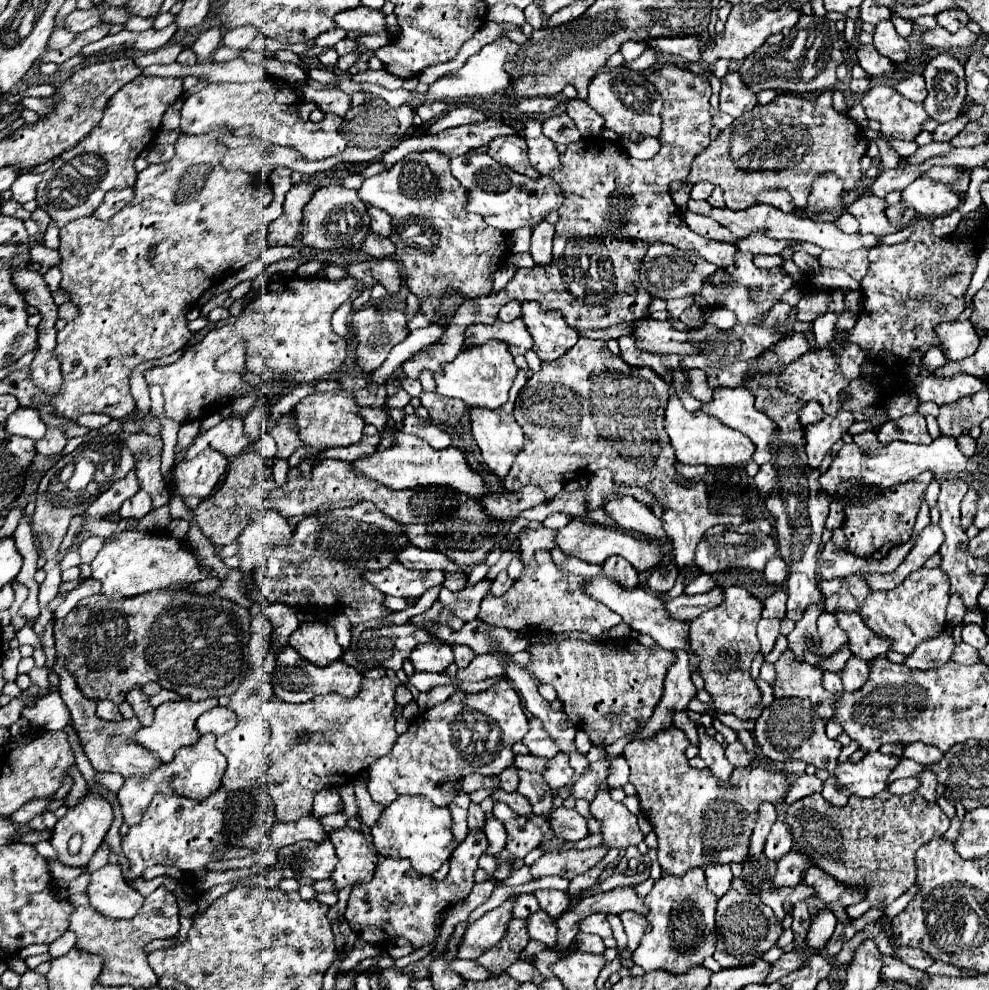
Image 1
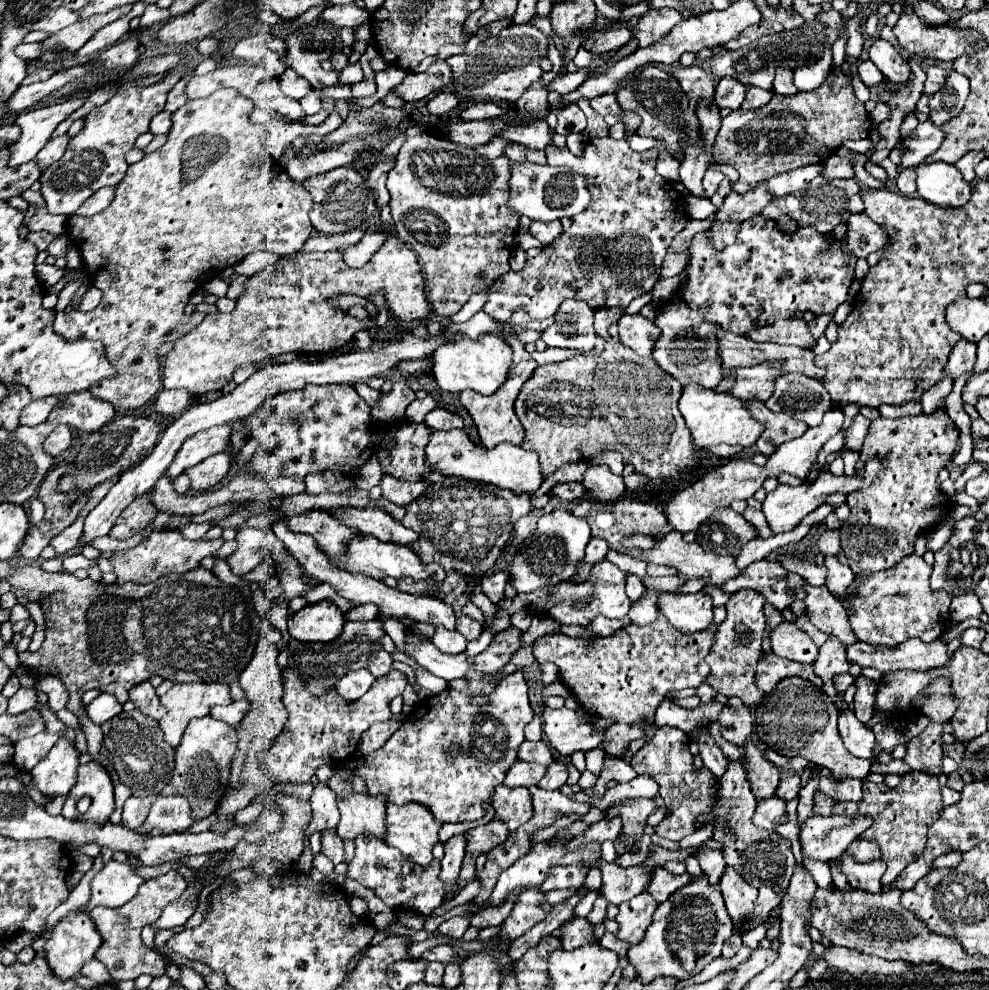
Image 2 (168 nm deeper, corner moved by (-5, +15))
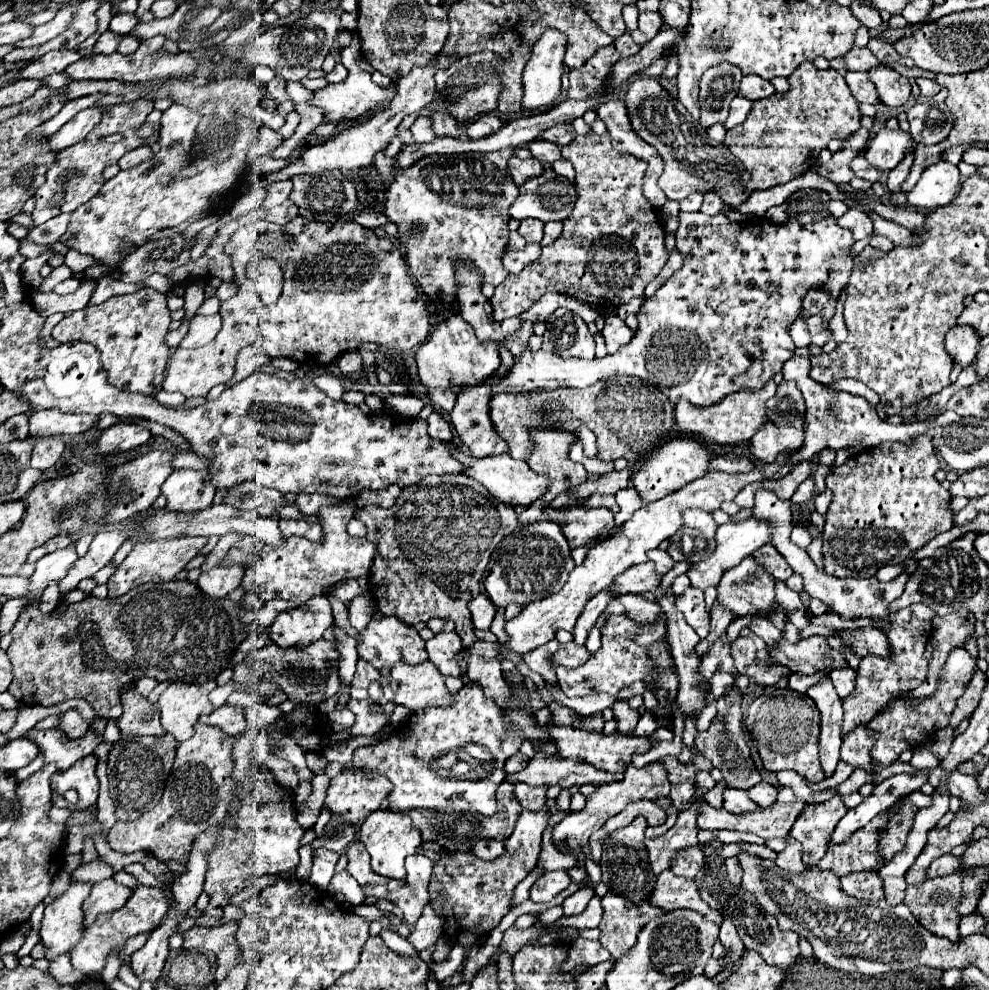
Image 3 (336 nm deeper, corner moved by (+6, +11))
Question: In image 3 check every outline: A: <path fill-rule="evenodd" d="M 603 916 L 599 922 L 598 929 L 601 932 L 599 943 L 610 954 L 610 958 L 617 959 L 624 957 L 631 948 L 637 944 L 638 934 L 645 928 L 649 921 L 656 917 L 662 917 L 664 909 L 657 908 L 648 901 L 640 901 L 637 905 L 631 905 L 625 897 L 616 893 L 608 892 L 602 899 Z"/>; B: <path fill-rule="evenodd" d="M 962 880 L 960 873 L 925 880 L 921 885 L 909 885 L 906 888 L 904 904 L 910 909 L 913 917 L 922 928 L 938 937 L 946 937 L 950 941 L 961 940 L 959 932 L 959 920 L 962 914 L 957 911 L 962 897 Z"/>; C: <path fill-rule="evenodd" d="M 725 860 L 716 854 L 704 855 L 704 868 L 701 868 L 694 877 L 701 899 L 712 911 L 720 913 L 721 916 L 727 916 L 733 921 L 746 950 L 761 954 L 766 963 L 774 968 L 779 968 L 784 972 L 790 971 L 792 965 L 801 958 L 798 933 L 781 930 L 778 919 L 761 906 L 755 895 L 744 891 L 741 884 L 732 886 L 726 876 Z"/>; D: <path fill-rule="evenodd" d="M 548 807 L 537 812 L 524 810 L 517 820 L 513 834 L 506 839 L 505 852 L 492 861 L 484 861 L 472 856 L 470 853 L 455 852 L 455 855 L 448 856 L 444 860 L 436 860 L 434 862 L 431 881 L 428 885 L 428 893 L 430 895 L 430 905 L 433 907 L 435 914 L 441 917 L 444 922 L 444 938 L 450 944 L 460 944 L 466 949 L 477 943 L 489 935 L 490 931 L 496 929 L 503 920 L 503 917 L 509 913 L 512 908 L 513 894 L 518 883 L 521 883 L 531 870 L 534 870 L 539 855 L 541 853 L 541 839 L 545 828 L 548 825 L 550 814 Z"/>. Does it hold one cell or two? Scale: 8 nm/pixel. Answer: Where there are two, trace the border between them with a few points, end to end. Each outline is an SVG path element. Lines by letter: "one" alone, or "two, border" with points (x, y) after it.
A: one
B: one
C: one
D: one

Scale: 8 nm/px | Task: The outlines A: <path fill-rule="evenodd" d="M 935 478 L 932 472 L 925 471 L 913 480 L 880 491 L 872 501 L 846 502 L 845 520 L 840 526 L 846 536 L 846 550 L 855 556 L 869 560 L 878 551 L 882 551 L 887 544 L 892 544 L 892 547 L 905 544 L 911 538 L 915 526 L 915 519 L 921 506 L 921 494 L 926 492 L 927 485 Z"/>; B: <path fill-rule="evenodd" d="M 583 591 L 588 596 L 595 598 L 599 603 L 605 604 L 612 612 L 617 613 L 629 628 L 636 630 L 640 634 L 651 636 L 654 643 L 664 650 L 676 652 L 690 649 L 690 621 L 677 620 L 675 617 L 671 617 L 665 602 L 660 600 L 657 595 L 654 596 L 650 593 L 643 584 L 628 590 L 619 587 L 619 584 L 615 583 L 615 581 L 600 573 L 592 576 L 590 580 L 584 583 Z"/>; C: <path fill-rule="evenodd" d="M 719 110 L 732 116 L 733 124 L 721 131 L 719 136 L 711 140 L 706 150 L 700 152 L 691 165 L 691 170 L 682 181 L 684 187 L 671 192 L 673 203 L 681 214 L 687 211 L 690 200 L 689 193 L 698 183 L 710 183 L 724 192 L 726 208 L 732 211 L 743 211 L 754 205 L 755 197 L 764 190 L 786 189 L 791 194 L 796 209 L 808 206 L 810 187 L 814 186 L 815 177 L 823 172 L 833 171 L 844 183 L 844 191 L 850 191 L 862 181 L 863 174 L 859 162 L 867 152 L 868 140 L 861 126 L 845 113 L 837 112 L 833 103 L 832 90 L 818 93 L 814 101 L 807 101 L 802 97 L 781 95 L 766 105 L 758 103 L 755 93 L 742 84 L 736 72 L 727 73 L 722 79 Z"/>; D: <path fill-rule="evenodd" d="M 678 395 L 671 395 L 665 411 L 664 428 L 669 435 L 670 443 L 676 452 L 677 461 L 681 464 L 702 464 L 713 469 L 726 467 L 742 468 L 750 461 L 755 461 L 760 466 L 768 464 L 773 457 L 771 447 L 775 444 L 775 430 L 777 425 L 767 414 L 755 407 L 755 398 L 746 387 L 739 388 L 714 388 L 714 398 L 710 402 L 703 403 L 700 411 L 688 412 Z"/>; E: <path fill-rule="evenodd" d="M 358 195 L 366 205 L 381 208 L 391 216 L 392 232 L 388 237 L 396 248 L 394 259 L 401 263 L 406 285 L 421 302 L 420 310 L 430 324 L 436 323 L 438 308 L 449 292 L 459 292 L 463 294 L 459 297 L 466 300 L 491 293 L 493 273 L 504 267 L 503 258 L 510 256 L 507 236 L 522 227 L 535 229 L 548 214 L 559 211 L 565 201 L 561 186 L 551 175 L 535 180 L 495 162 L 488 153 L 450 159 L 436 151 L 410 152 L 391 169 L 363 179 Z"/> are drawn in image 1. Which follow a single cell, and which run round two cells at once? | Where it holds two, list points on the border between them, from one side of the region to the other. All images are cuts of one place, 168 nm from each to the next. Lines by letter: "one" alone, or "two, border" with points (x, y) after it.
A: one
B: one
C: two, border (757, 102), (749, 111), (734, 119)
D: two, border (700, 411), (712, 414), (729, 427), (744, 433), (755, 446), (752, 460)
E: two, border (450, 159), (450, 172), (465, 189), (466, 208), (477, 212), (489, 225), (507, 235)

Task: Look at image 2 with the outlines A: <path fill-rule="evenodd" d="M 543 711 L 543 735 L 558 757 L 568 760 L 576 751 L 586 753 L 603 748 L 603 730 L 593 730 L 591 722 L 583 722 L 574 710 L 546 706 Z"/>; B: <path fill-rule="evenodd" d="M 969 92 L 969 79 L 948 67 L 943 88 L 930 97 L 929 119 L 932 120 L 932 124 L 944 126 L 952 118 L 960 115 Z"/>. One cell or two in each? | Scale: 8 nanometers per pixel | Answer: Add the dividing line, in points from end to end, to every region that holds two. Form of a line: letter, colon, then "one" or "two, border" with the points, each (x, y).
A: one
B: one

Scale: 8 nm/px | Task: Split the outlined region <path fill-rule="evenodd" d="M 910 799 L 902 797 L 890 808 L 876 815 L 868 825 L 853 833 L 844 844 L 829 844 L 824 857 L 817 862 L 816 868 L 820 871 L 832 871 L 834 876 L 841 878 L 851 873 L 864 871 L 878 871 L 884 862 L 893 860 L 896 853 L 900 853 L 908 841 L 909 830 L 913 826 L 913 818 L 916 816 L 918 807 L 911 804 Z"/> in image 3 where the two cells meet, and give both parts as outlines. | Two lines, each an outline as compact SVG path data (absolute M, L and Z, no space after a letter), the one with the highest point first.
M907 796L902 797L901 810L890 816L890 820L879 834L878 853L883 862L893 860L908 841L909 830L912 829L913 818L918 810L909 800Z
M897 800L890 808L876 815L868 825L853 833L844 844L829 844L824 857L817 862L816 868L820 871L832 871L834 876L841 878L851 873L864 871L878 871L884 865L881 855L878 853L879 834L890 820L892 814L897 814L902 808L902 800Z

